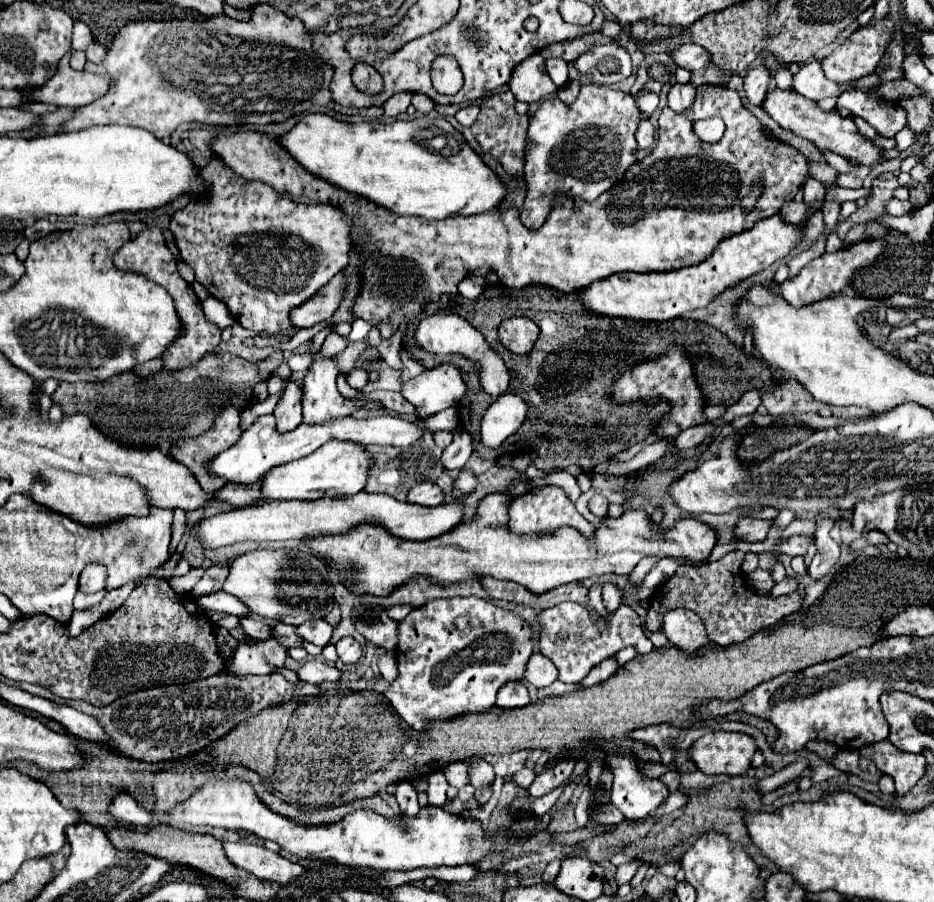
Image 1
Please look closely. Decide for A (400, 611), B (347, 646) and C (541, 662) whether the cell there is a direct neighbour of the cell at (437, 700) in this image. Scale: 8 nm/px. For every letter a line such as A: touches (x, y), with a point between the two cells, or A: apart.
A: touches (407, 615)
B: apart
C: touches (526, 664)

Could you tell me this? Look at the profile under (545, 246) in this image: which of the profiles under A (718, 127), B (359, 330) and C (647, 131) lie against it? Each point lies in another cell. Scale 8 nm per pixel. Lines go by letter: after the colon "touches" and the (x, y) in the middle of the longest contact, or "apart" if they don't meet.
A: touches (708, 118)
B: touches (365, 320)
C: touches (655, 141)

